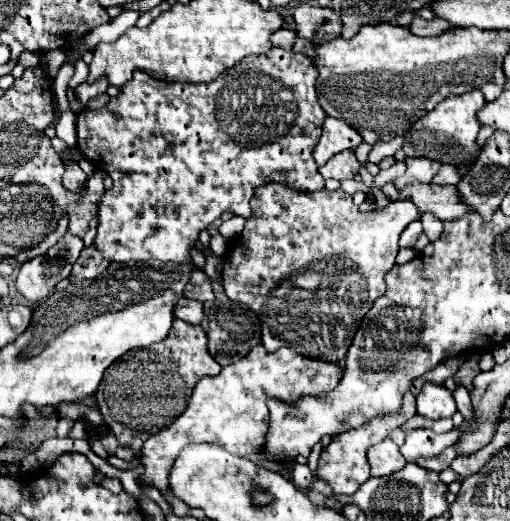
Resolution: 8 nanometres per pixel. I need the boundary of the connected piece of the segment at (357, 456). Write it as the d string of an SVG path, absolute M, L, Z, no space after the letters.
M406 393L404 395L404 403L400 407L398 413L386 413L386 415L376 415L376 419L370 419L368 423L356 427L356 429L350 429L350 431L344 431L340 435L334 437L334 441L324 449L322 457L320 457L320 463L318 463L318 469L316 469L316 479L328 483L332 487L332 495L338 497L338 495L352 495L358 491L358 487L370 479L370 471L368 471L368 461L366 461L366 451L370 445L374 443L380 443L382 439L388 437L388 433L396 427L400 427L402 423L406 423L410 417L416 415L416 397L412 393Z

